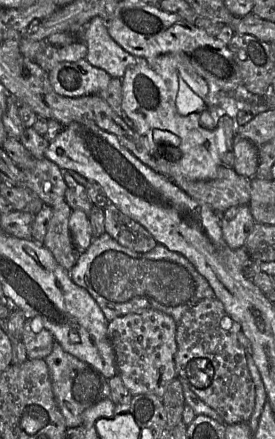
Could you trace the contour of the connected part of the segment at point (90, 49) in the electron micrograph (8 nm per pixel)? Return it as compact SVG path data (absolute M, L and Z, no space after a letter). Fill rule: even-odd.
M100 16L94 17L84 28L82 41L87 45L85 59L105 70L112 78L122 79L127 69L140 58L127 52L110 36L107 19Z

